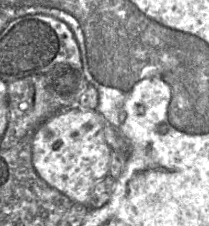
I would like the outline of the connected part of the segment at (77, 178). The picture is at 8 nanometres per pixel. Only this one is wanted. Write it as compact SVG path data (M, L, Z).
M72 106L61 110L34 132L32 164L37 174L73 203L88 206L95 184L109 173L112 149L104 135L105 118L96 110Z

